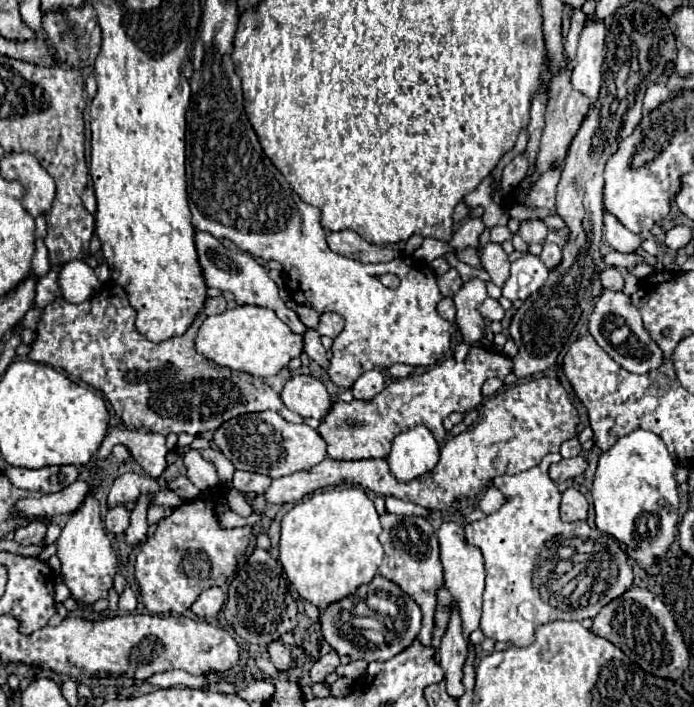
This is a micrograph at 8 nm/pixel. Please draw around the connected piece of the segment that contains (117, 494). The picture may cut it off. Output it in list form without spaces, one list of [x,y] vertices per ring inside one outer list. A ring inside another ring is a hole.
[[[127,472],[127,474],[121,474],[113,482],[107,504],[109,504],[109,508],[121,506],[121,504],[127,504],[129,500],[137,500],[137,496],[143,492],[157,492],[157,490],[159,490],[159,486],[155,480],[135,474],[135,472]]]

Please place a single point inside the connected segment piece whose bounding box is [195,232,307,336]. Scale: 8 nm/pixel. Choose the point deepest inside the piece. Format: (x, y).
(237, 272)

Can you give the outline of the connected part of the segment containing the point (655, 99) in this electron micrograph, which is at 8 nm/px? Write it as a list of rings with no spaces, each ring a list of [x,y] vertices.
[[[667,64],[665,72],[657,78],[657,82],[653,86],[647,88],[647,94],[645,94],[645,100],[643,100],[643,110],[649,112],[649,110],[655,110],[661,102],[665,102],[665,98],[669,98],[669,90],[667,90],[667,80],[673,72],[673,64]]]

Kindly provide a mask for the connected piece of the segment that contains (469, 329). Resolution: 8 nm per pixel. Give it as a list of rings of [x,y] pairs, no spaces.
[[[471,278],[463,282],[463,286],[455,292],[453,302],[457,306],[457,326],[463,334],[463,340],[471,346],[481,346],[481,338],[485,336],[485,324],[479,314],[479,304],[487,298],[487,288],[479,278]]]

